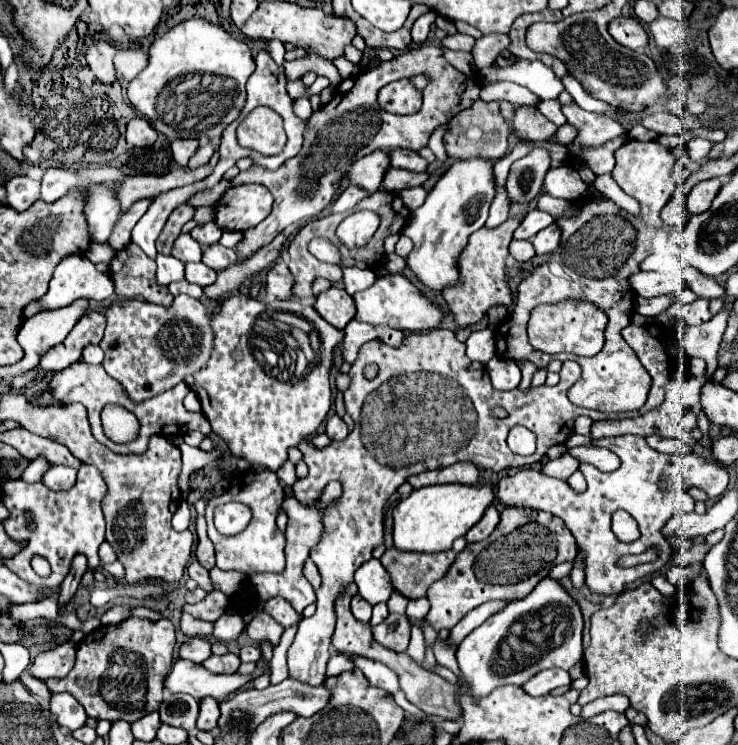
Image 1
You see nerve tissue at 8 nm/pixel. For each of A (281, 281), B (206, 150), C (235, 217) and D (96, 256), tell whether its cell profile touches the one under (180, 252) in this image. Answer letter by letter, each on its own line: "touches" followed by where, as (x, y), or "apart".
A: apart
B: apart
C: apart
D: apart

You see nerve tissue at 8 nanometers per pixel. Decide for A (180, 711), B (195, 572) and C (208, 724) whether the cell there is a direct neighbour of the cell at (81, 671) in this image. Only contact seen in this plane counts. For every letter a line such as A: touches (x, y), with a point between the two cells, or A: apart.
A: touches (162, 702)
B: apart
C: apart

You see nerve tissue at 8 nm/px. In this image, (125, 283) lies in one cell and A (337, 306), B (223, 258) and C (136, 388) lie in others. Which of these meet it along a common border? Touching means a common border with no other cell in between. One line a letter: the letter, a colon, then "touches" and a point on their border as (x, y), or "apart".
A: apart
B: apart
C: touches (148, 301)

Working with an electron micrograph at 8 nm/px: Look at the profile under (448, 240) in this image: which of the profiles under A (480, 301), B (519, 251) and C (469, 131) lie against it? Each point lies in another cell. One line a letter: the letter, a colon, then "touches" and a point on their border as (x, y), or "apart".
A: touches (461, 257)
B: apart
C: touches (475, 157)

